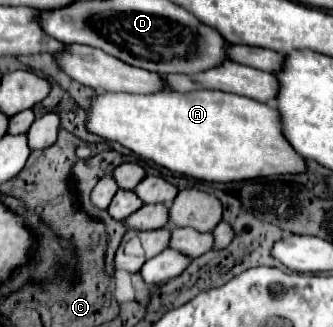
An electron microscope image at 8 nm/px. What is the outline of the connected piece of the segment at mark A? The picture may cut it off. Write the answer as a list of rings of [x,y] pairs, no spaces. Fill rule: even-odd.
[[[200,90],[190,94],[160,92],[160,94],[116,94],[98,92],[88,112],[88,130],[110,140],[120,142],[138,156],[154,160],[172,172],[186,174],[206,182],[238,182],[266,178],[274,174],[304,174],[306,160],[292,148],[282,134],[282,116],[276,108],[238,94],[224,94],[216,90]]]

